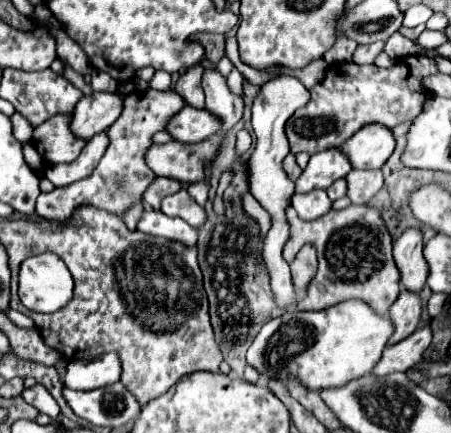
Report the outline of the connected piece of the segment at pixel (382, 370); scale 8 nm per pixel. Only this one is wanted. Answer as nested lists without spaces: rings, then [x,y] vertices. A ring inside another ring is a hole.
[[[417,328],[409,338],[405,338],[397,346],[385,348],[381,360],[371,370],[371,374],[385,376],[385,374],[409,370],[411,366],[415,366],[423,360],[423,354],[431,346],[431,340],[433,340],[433,336],[431,336],[429,328]]]

